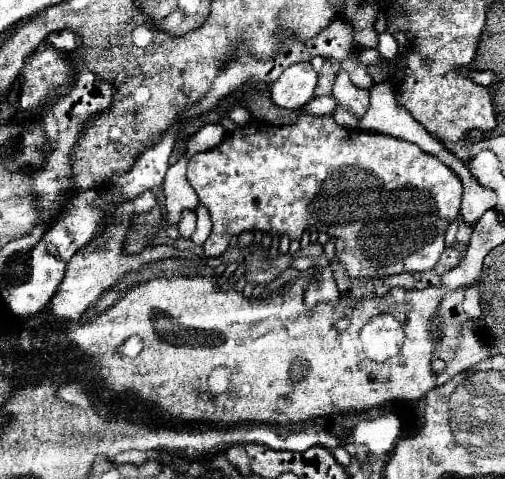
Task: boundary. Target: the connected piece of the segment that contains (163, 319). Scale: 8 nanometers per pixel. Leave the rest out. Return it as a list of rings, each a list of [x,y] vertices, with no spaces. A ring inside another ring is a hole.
[[[144,192],[132,202],[120,204],[118,210],[112,210],[104,232],[78,250],[68,262],[66,276],[50,302],[50,312],[56,318],[68,320],[66,326],[70,328],[70,340],[84,356],[90,358],[90,368],[100,370],[98,378],[112,392],[132,392],[186,422],[272,422],[290,426],[344,410],[362,412],[390,402],[420,400],[430,392],[430,388],[434,388],[434,372],[430,368],[434,350],[430,318],[440,302],[440,288],[392,288],[382,296],[374,294],[372,298],[360,300],[346,290],[340,294],[336,304],[318,302],[312,310],[308,310],[304,294],[308,286],[318,282],[322,276],[322,268],[312,266],[264,298],[246,296],[236,288],[234,276],[230,276],[230,286],[220,284],[222,276],[216,276],[214,268],[202,262],[192,250],[178,250],[168,244],[148,244],[142,252],[128,254],[124,250],[124,242],[132,226],[132,218],[150,212],[152,208],[154,194]],[[366,310],[374,310],[374,314],[378,314],[370,318],[368,324]]]

